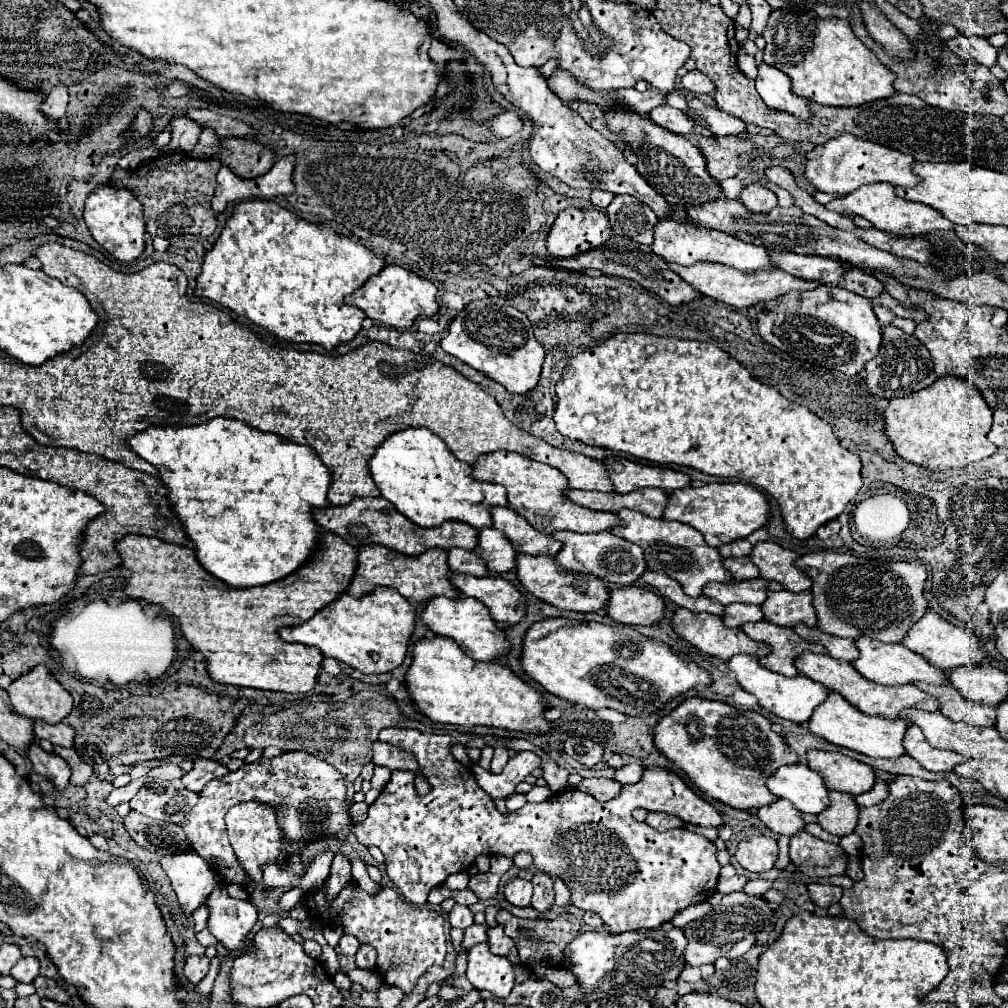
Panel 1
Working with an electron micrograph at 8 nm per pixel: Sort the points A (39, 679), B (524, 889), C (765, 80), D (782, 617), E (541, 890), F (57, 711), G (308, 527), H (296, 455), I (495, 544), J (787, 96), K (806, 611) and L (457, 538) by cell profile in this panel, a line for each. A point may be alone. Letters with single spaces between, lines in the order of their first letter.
A F
B
C J
D K
E
G H
I
L

